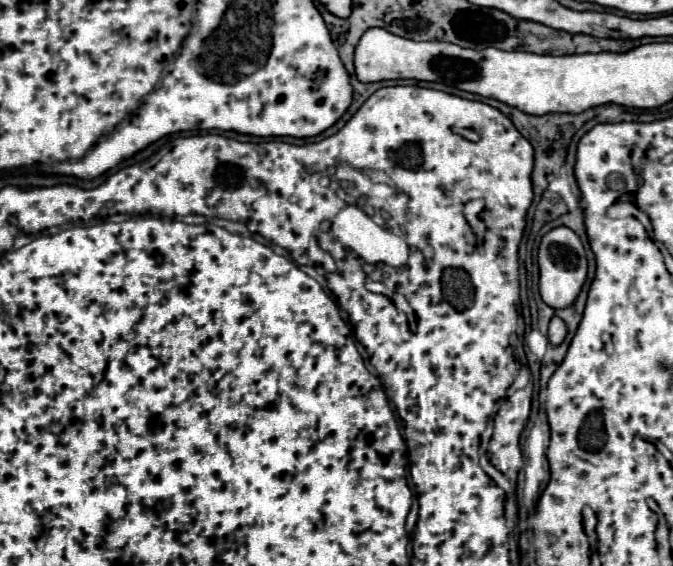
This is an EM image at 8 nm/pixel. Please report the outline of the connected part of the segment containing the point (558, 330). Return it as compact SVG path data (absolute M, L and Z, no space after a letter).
M553 316L551 322L549 322L549 342L551 344L561 344L563 338L565 338L565 322L559 318L559 316Z

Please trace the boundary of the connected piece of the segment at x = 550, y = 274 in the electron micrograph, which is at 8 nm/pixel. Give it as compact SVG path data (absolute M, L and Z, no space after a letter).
M557 226L557 228L549 230L541 238L537 262L539 262L539 272L541 272L539 292L541 292L543 302L555 310L571 306L587 278L587 258L585 258L585 248L583 248L579 236L567 226Z

